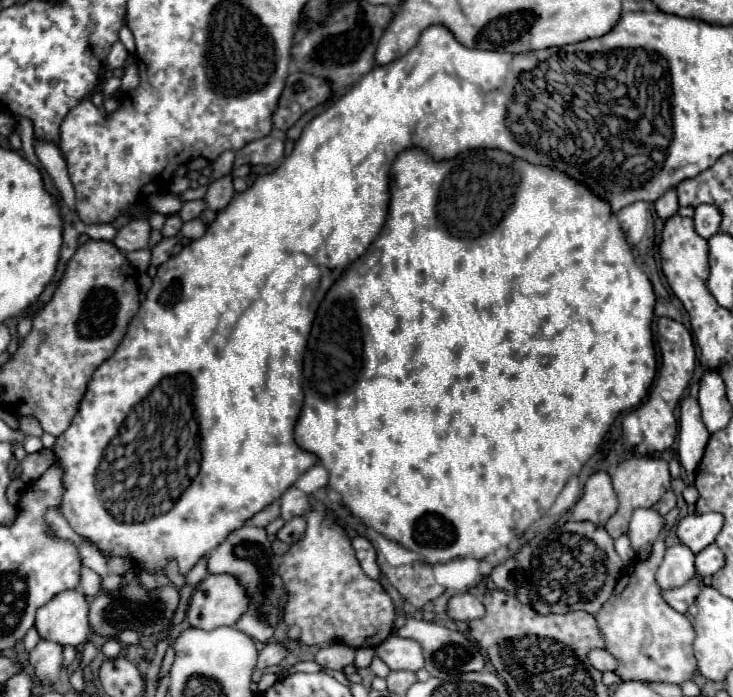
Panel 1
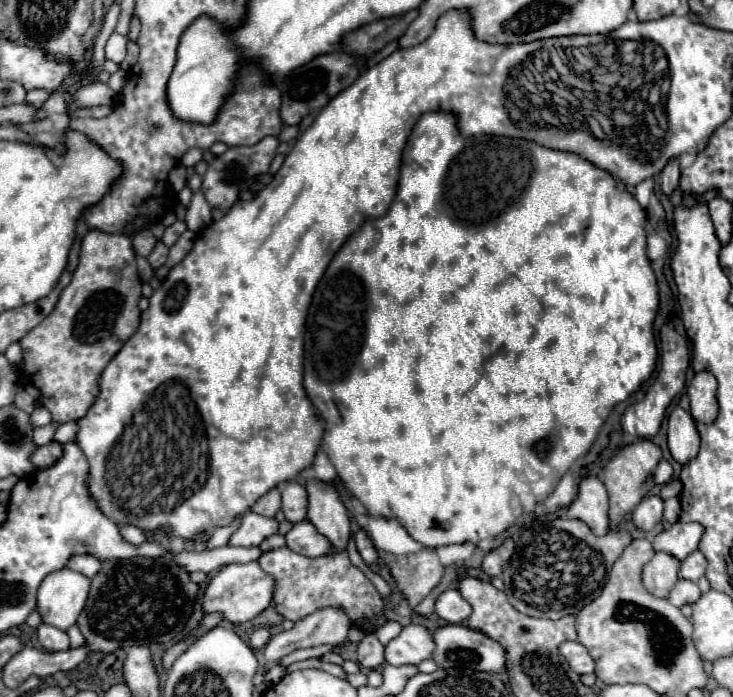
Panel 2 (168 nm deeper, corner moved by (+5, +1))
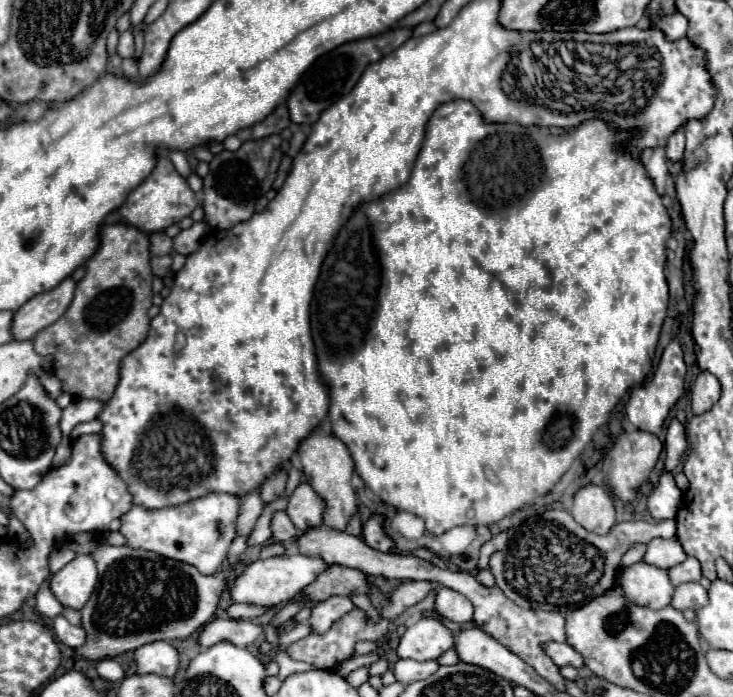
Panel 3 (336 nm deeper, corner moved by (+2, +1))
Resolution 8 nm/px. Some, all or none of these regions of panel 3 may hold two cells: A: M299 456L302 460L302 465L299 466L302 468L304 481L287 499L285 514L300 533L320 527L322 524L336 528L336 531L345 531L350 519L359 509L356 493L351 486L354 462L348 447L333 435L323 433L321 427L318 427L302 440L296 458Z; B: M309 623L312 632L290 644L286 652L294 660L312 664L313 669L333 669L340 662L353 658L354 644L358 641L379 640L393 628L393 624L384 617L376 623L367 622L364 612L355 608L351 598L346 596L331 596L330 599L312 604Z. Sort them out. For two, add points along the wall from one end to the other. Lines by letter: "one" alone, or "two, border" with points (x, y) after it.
A: two, border (304, 479), (324, 502), (321, 513), (323, 523)
B: two, border (354, 607), (352, 611), (345, 614), (327, 631), (323, 633), (312, 632)

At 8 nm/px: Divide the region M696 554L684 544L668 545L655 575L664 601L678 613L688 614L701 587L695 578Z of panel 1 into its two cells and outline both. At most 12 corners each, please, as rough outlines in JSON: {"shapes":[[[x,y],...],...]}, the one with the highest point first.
{"shapes":[[[668,545],[655,575],[661,590],[697,574],[696,554]],[[696,578],[662,598],[678,613],[690,613],[701,587]]]}

